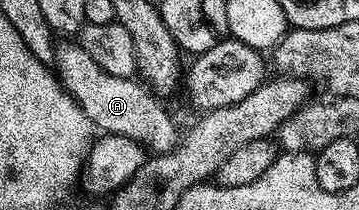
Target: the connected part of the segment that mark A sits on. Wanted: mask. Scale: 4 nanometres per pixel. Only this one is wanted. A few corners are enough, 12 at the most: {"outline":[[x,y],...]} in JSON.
{"outline":[[75,41],[59,83],[98,132],[153,153],[179,143],[144,82],[111,77]]}

